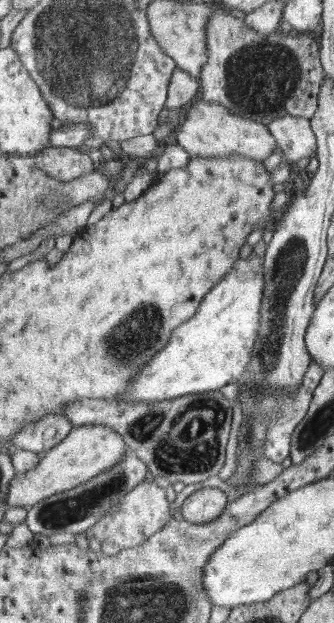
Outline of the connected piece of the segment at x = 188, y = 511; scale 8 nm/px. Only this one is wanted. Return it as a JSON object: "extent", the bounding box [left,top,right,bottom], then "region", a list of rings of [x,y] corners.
{"extent":[181,488,229,525],"region":[[[203,488],[185,499],[181,512],[190,523],[208,525],[224,516],[229,505],[229,499],[221,489]]]}

